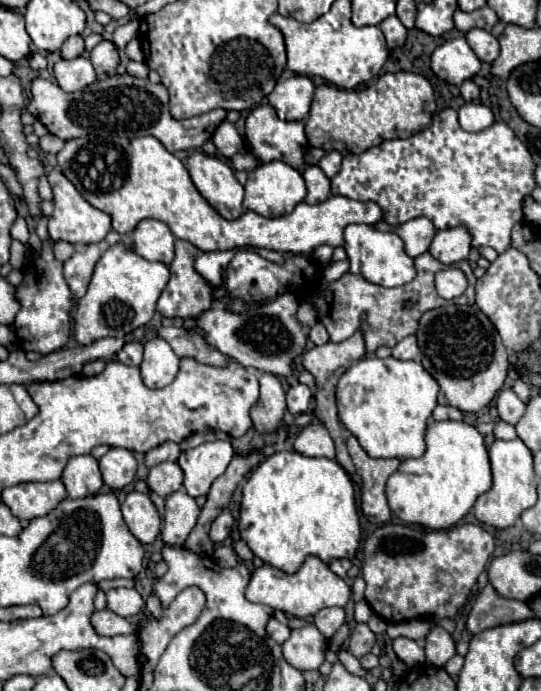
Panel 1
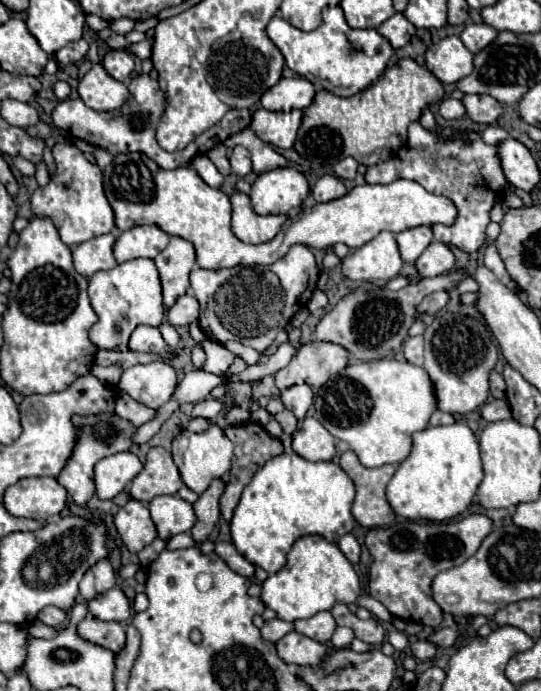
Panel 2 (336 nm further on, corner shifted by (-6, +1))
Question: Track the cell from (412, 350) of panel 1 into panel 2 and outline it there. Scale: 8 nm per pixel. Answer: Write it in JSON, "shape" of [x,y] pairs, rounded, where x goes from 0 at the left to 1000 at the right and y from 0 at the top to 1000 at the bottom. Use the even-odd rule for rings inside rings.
{"shape":[[[758,486],[747,495],[747,515],[754,524],[780,530],[780,524],[784,524],[784,489],[780,486]]]}

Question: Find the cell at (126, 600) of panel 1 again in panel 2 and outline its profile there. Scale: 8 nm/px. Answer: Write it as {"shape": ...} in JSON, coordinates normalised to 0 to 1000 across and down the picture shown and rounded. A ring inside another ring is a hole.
{"shape":[[[203,851],[163,871],[163,886],[192,900],[233,900],[240,894],[240,874],[237,865],[222,851]]]}

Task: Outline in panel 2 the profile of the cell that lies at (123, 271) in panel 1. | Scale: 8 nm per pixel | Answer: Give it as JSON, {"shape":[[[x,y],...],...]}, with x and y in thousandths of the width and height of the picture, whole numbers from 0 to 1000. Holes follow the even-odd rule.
{"shape":[[[248,373],[229,382],[218,382],[207,391],[177,394],[163,408],[163,428],[174,452],[181,454],[181,466],[163,478],[163,489],[189,507],[214,507],[218,501],[237,498],[244,478],[259,469],[299,469],[299,414],[288,382],[277,373]]]}

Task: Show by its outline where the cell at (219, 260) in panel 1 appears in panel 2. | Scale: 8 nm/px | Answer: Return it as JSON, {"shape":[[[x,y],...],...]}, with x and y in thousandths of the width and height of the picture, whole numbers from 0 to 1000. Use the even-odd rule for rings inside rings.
{"shape":[[[543,353],[525,373],[499,385],[436,385],[418,391],[377,391],[359,385],[351,414],[370,437],[370,475],[403,498],[440,492],[470,507],[492,507],[510,483],[555,452],[588,414],[591,388],[569,356]]]}

